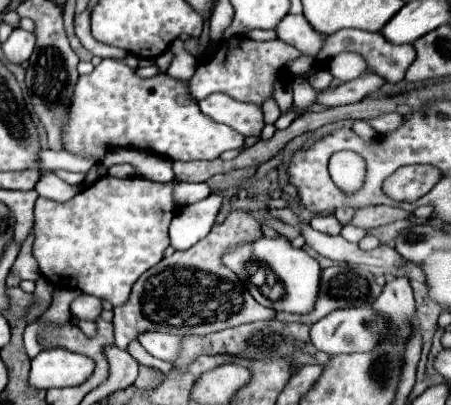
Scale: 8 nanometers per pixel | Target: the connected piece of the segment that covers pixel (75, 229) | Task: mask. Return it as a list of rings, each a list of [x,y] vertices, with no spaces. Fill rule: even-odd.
[[[104,176],[64,204],[38,198],[34,210],[34,258],[52,286],[78,288],[122,306],[134,282],[158,264],[170,246],[168,226],[174,210],[172,182],[160,184],[140,176]]]

